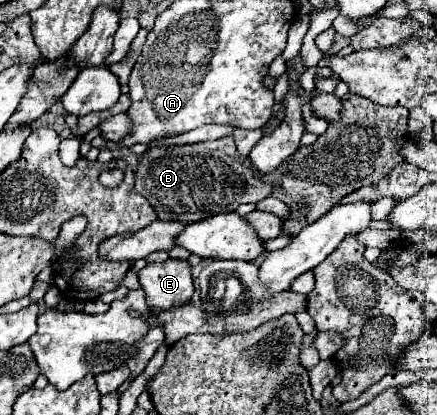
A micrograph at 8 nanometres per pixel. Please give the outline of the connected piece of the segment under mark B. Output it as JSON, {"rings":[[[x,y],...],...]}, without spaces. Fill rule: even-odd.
{"rings":[[[350,96],[344,102],[342,120],[330,122],[328,130],[318,136],[318,140],[312,146],[300,146],[300,150],[280,168],[276,168],[272,174],[260,174],[254,168],[250,168],[250,160],[240,158],[234,146],[232,138],[220,138],[212,142],[200,142],[200,144],[186,144],[186,146],[170,146],[170,148],[154,148],[142,156],[142,162],[136,170],[136,192],[148,198],[148,202],[158,212],[160,220],[178,220],[178,222],[196,222],[204,220],[222,212],[234,212],[244,202],[258,202],[268,196],[274,196],[282,202],[286,202],[292,210],[292,220],[286,224],[286,232],[296,236],[298,228],[304,224],[298,222],[296,208],[300,198],[308,196],[310,210],[306,224],[318,220],[324,212],[328,212],[332,206],[336,206],[346,194],[350,194],[356,188],[376,184],[382,180],[394,166],[402,164],[402,156],[398,152],[398,142],[394,136],[406,136],[406,124],[408,124],[408,110],[402,106],[378,106],[362,96]]]}

